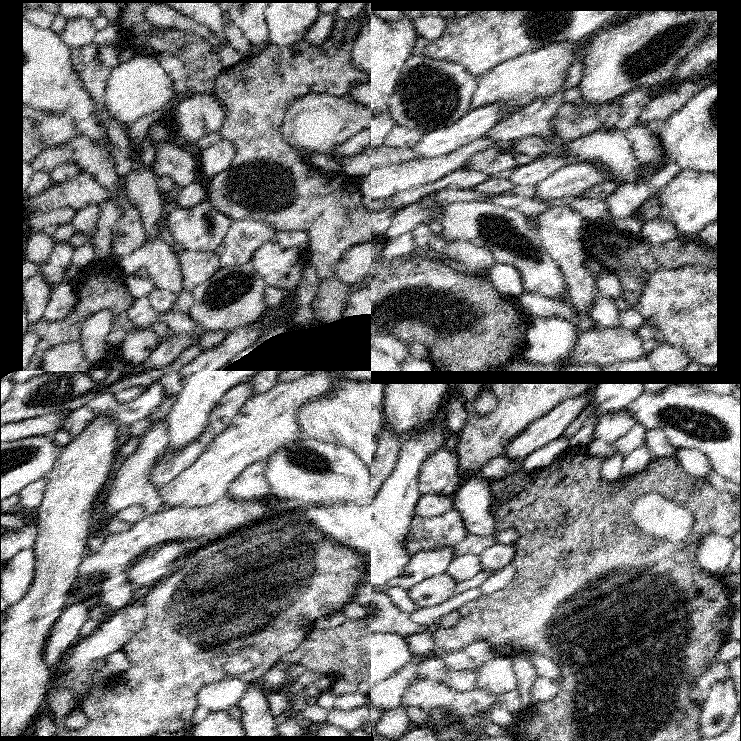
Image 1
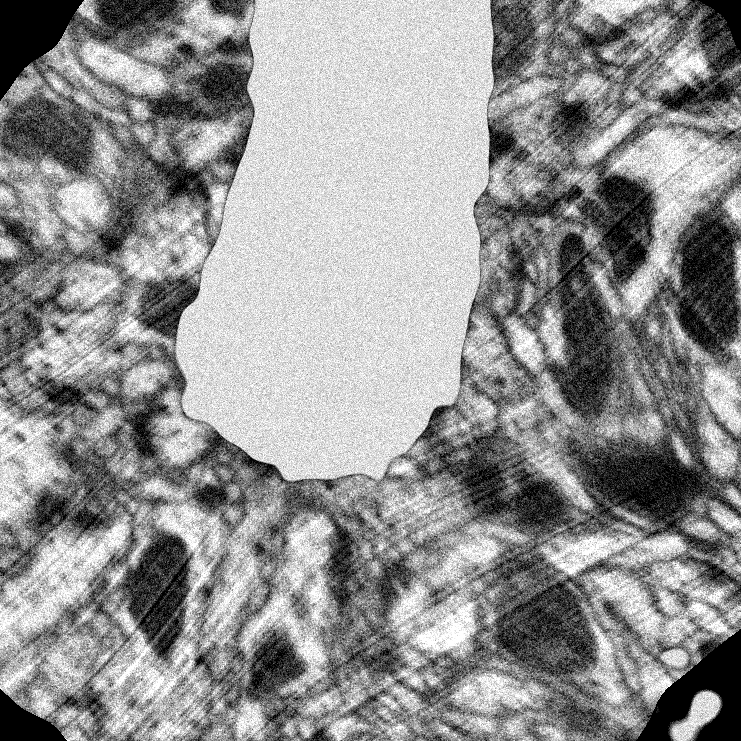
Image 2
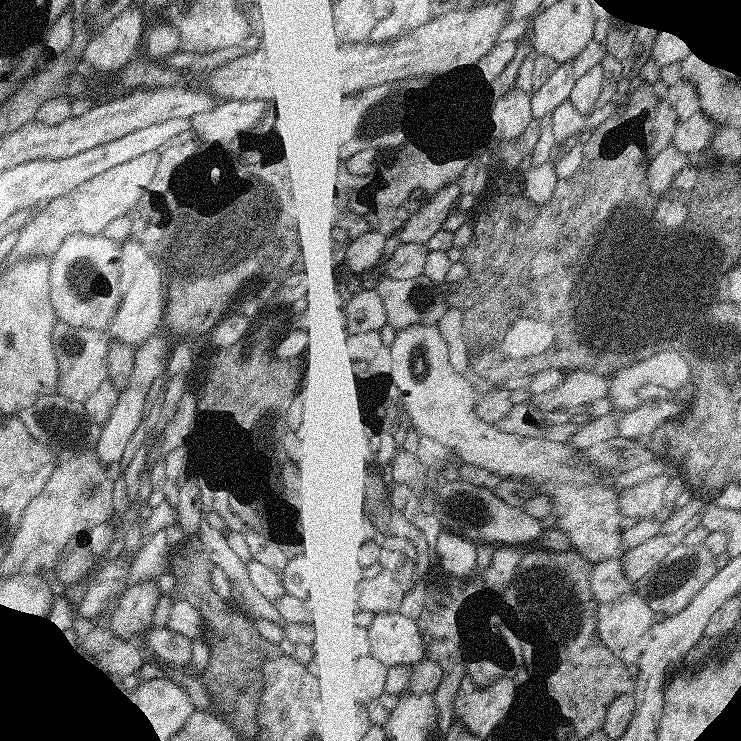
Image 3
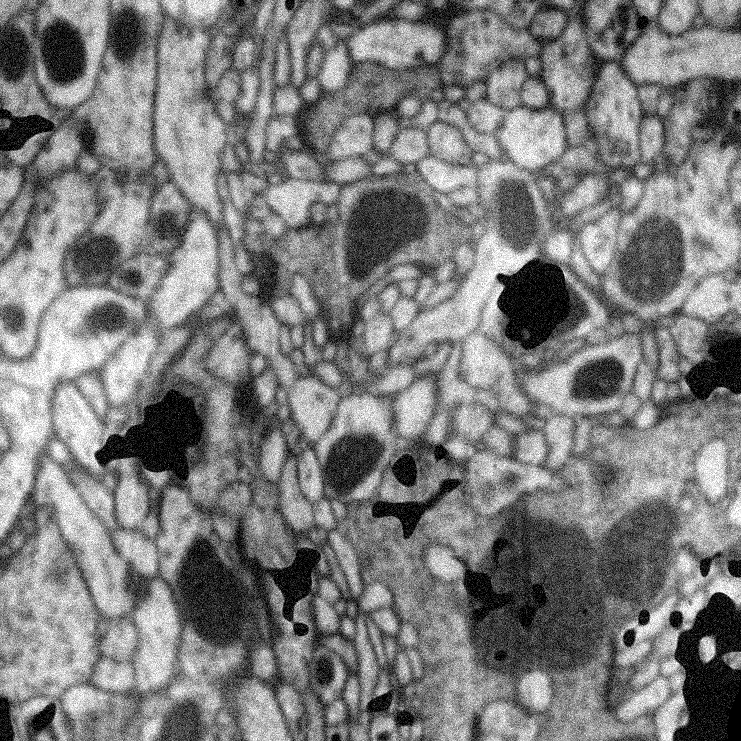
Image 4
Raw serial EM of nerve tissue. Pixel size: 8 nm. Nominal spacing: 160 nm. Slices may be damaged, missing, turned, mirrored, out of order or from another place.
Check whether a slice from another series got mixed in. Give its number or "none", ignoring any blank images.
2

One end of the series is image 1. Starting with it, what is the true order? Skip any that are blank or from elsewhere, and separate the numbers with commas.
1, 3, 4

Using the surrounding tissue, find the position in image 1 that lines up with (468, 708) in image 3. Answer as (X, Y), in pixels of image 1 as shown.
(366, 101)

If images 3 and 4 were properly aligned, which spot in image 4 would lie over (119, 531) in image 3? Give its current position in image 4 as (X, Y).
(248, 114)

